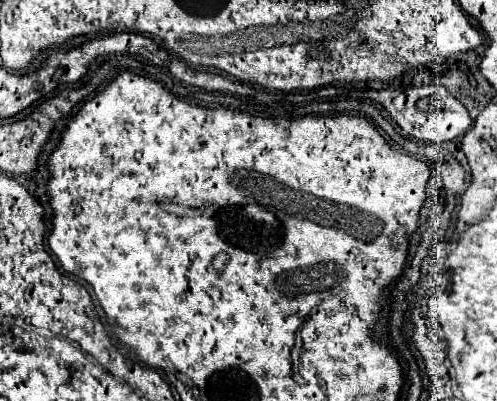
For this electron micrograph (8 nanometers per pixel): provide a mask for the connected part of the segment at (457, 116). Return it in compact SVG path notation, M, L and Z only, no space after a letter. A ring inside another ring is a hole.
M428 84L428 86L420 86L420 88L410 88L406 90L406 106L404 110L396 110L392 104L392 90L372 90L368 94L372 100L380 102L390 116L394 118L394 122L402 128L402 132L412 138L412 140L422 140L422 142L448 142L454 140L456 136L462 136L468 132L468 128L472 126L472 118L468 114L468 110L462 106L462 102L458 102L442 84Z

